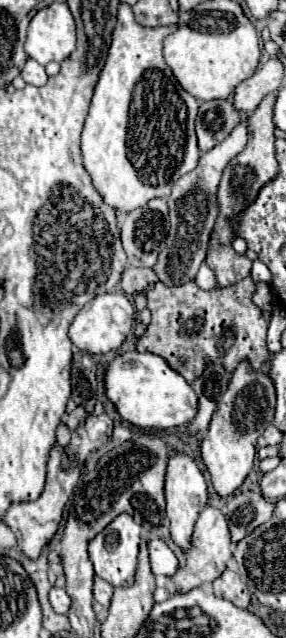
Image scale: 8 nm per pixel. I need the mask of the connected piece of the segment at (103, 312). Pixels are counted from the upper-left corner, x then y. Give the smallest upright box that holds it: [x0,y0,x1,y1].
[70,292,136,354]

